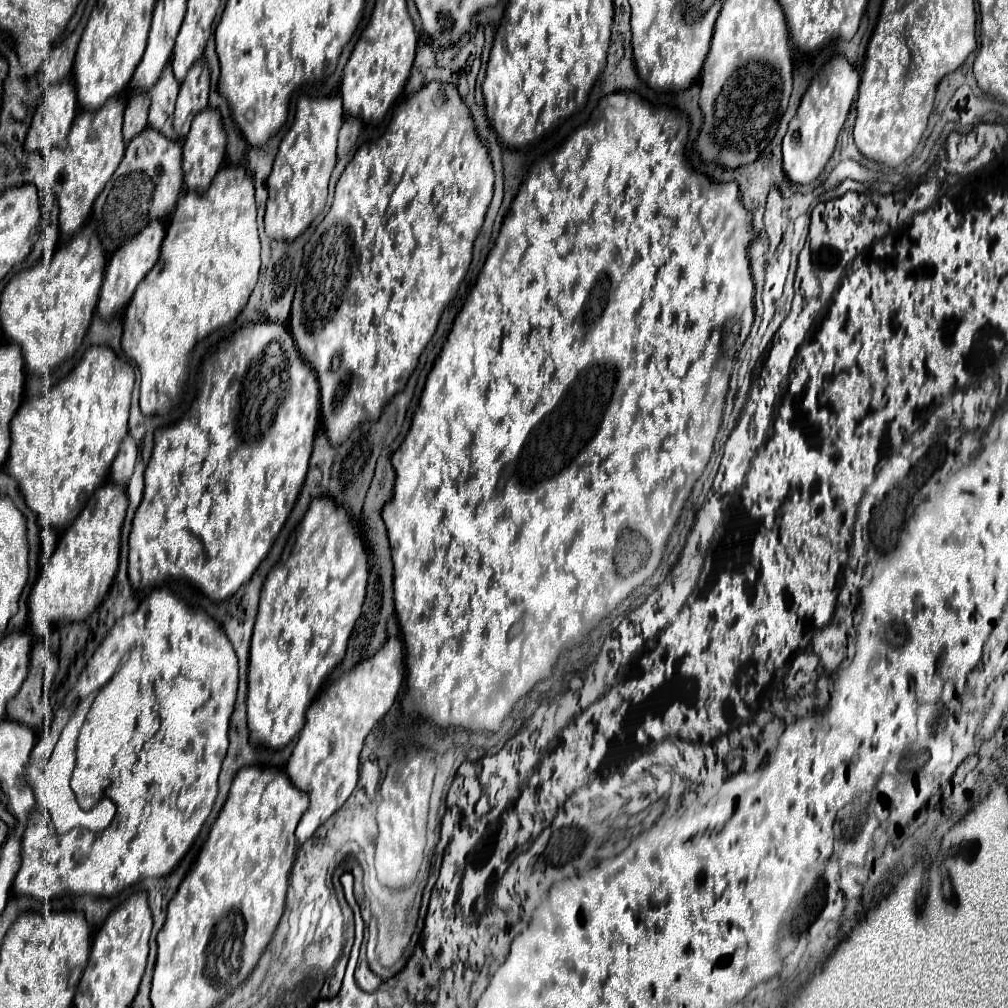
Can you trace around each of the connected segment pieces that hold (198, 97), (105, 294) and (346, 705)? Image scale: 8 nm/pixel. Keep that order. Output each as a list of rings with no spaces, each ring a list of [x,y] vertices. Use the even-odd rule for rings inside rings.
[[[203,57],[197,63],[193,63],[191,71],[185,75],[179,87],[173,117],[173,127],[179,137],[183,139],[187,137],[193,117],[207,107],[207,97],[209,97],[209,65]]]
[[[163,221],[155,223],[155,225],[147,225],[139,235],[135,235],[135,239],[129,239],[123,247],[119,247],[105,271],[105,279],[103,279],[103,287],[101,287],[101,297],[97,303],[97,313],[101,317],[111,317],[117,311],[123,311],[129,303],[129,299],[133,297],[135,287],[141,283],[141,279],[153,269],[153,265],[159,259],[159,251],[161,251],[161,243],[165,239],[165,225]]]
[[[389,637],[371,659],[363,659],[355,671],[349,671],[327,685],[307,709],[307,723],[287,761],[287,775],[301,791],[307,791],[311,801],[295,831],[299,843],[305,843],[353,793],[359,777],[359,755],[365,745],[365,737],[395,703],[403,673],[403,643],[399,637]]]

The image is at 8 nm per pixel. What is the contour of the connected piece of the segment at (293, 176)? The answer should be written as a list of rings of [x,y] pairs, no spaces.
[[[304,95],[303,99],[295,105],[295,119],[287,135],[283,137],[273,171],[267,181],[267,207],[265,207],[265,231],[271,239],[283,239],[283,241],[295,241],[309,225],[311,221],[323,211],[327,201],[327,185],[331,171],[335,167],[335,149],[337,149],[337,135],[343,125],[343,107],[339,95],[325,95],[325,97],[311,97]]]

